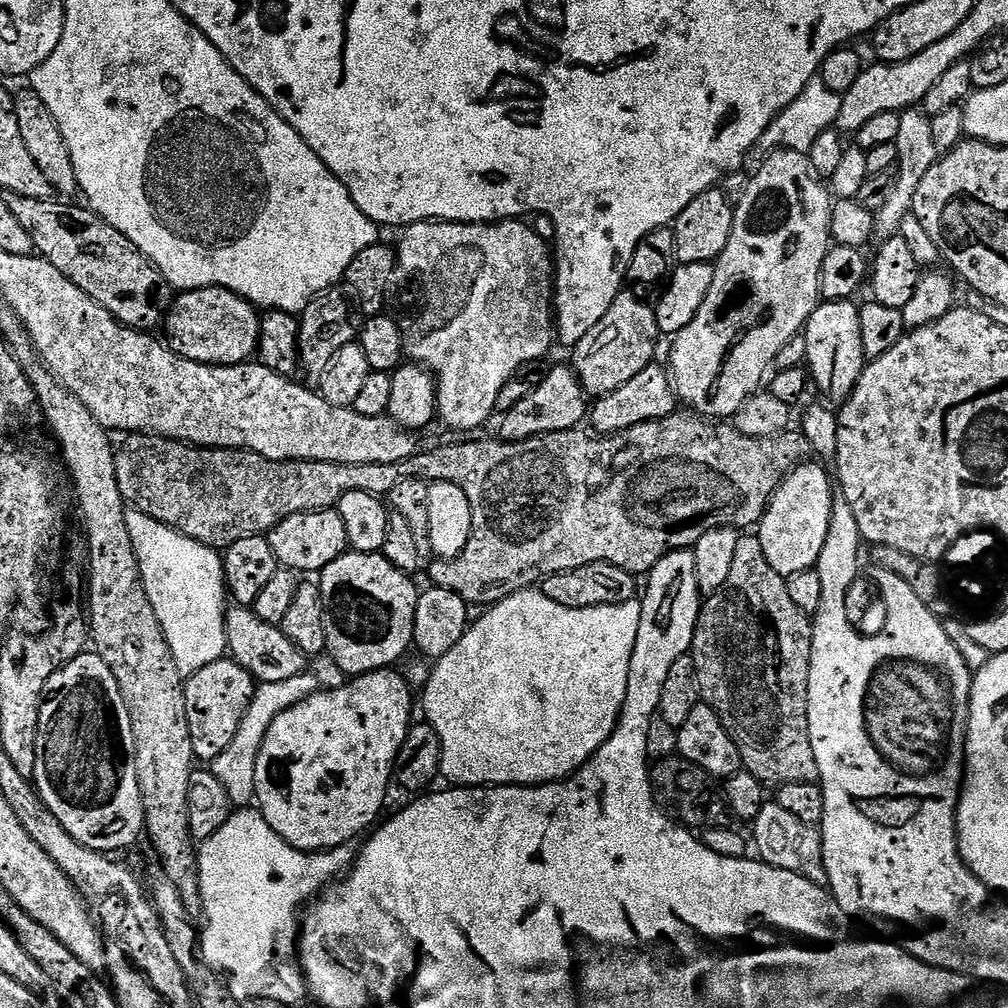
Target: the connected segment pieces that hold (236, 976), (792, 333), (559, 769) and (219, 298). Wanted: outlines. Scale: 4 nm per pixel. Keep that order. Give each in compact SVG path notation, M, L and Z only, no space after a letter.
M255 807L233 811L226 826L199 845L202 916L208 921L204 928L202 924L198 936L198 952L203 963L205 960L210 967L221 972L217 973L226 981L236 1000L274 998L276 1002L292 1006L306 996L306 981L298 959L296 911L303 900L311 901L321 889L331 885L334 878L343 877L356 863L357 855L357 849L352 844L322 852L303 852L281 838Z
M785 150L772 151L767 154L764 160L759 161L760 168L755 173L751 173L746 194L742 194L742 202L735 204L736 213L734 214L734 230L730 234L730 242L726 242L726 250L714 261L713 281L710 290L706 294L701 308L694 315L693 321L685 329L677 333L672 344L672 364L670 363L670 375L672 383L676 389L677 397L684 400L691 411L705 418L732 418L735 417L736 411L756 392L761 391L760 384L769 375L770 369L775 365L778 358L778 350L790 342L790 338L801 335L804 331L805 324L808 323L810 314L822 302L820 294L820 275L822 274L822 262L826 258L832 240L832 231L830 230L830 214L834 203L834 196L826 187L825 181L816 175L812 164L808 161L807 155L802 153L790 152Z
M525 590L516 592L512 596L508 596L505 600L499 600L497 604L491 605L487 609L485 616L480 616L469 623L468 629L464 631L464 636L458 642L458 646L454 646L454 650L450 650L450 654L446 654L442 659L435 661L431 665L432 673L428 676L429 665L416 664L409 672L406 672L407 679L413 685L419 686L424 684L424 716L423 719L434 726L434 730L438 730L438 738L442 742L442 762L440 763L440 776L448 779L447 783L452 786L495 786L498 784L549 784L555 780L566 780L572 773L582 767L591 756L600 749L610 738L610 734L616 729L616 719L620 717L620 711L624 705L626 698L626 678L630 678L630 658L634 654L634 642L638 638L638 622L642 622L642 606L640 600L627 600L624 604L599 604L593 608L567 608L558 602L554 602L550 598L544 596L540 590Z
M195 288L177 297L166 313L173 352L203 364L243 364L257 355L262 316L249 300L229 288Z

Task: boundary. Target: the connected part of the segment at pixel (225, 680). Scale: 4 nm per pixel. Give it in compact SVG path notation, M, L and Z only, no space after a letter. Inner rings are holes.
M231 658L210 662L210 666L202 666L202 670L185 679L186 722L190 726L192 755L197 761L216 760L224 756L226 746L230 746L230 742L234 742L234 734L238 734L238 726L257 687L257 680L247 668Z

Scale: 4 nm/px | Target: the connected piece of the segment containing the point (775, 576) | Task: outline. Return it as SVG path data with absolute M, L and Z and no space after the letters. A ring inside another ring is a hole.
M744 534L734 553L730 575L714 595L703 601L694 630L692 651L700 698L718 714L722 726L734 738L743 771L754 774L766 786L790 782L815 784L820 779L814 746L810 746L808 683L812 653L812 620L790 598L788 581L766 562L759 535Z

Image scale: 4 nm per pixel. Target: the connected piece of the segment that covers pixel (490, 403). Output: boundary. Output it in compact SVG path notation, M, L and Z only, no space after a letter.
M513 218L513 219L510 219L510 220L502 220L502 221L499 221L499 222L493 222L493 223L491 223L491 224L455 224L455 222L454 222L454 221L453 221L453 220L423 220L423 221L422 221L422 222L418 222L418 223L417 223L417 224L410 224L410 225L407 225L407 227L405 227L405 228L404 228L404 229L403 229L403 232L404 232L404 237L402 237L402 238L401 238L401 240L400 240L400 244L399 244L399 243L398 243L398 247L397 247L397 248L396 248L396 274L395 274L395 277L394 277L394 296L395 296L395 292L396 292L396 308L397 308L397 310L398 310L398 311L400 311L400 312L401 312L401 314L402 314L402 315L404 315L404 317L402 317L402 318L401 318L401 317L399 317L399 320L398 320L398 323L399 323L399 325L400 325L400 332L401 332L401 334L402 334L402 335L403 335L403 336L404 336L404 355L405 355L405 357L407 357L407 359L408 359L408 360L409 360L409 361L411 361L411 363L413 363L413 364L420 364L420 365L422 365L422 366L423 366L423 368L427 368L427 369L429 369L429 370L431 370L431 371L432 371L432 372L433 372L433 373L435 373L435 375L436 375L436 376L437 376L437 377L438 377L438 391L437 391L437 393L436 393L436 411L437 411L437 413L438 413L438 416L439 416L439 419L440 419L440 420L441 420L441 421L442 421L442 420L443 420L443 419L444 419L444 424L445 424L445 426L446 426L446 427L448 427L448 428L453 428L453 430L454 430L454 431L456 431L456 432L468 432L468 433L464 433L464 434L472 434L472 433L475 433L475 432L472 432L472 431L474 431L474 430L475 430L475 428L480 428L480 427L482 427L482 426L483 426L483 424L484 424L484 423L486 423L486 422L487 422L487 420L488 420L488 419L490 419L490 418L491 418L491 416L494 416L494 413L495 413L495 412L496 412L496 403L497 403L497 402L498 402L498 394L502 394L502 386L506 386L506 382L507 382L507 381L508 381L508 379L510 379L510 377L512 377L512 375L513 375L513 374L514 374L514 370L518 370L518 366L526 366L526 362L534 362L534 361L535 361L535 360L543 360L543 359L545 359L545 357L547 357L547 356L548 356L548 355L549 355L549 354L548 354L548 353L547 353L547 352L548 352L548 351L550 351L550 350L551 350L551 348L552 348L552 340L553 340L553 344L554 344L554 337L555 337L555 336L556 336L556 335L557 335L557 330L556 330L556 322L555 322L555 319L554 319L554 252L553 252L553 249L552 249L552 248L551 248L551 247L550 247L550 244L549 244L549 241L547 241L547 240L543 240L543 239L542 239L542 238L538 238L538 234L537 234L537 233L536 233L536 232L535 232L535 230L534 230L534 229L532 229L532 225L531 225L531 223L528 223L528 222L521 222L521 221L520 221L520 220L519 220L519 219L516 219L516 218Z

